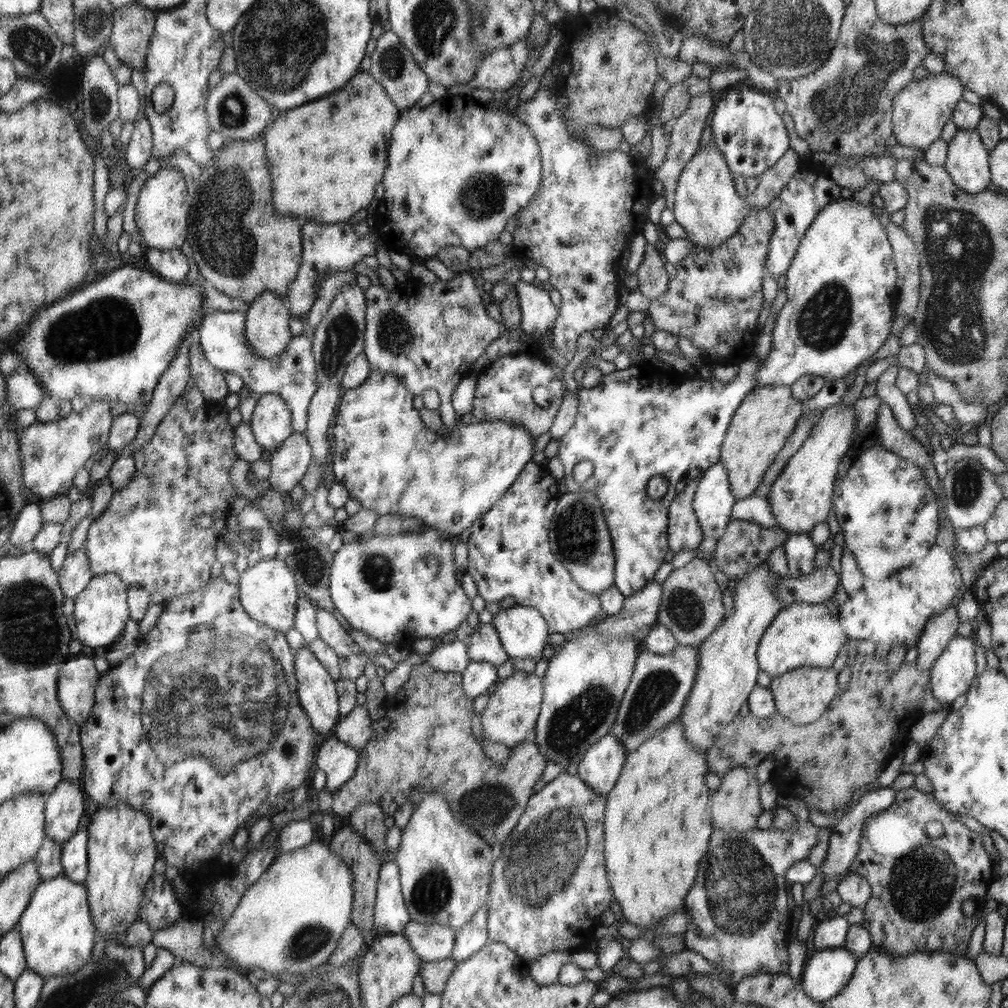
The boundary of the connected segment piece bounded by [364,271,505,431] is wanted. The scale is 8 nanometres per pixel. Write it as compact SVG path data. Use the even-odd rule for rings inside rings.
M467 271L458 273L450 280L437 279L432 284L420 284L418 298L416 294L398 296L396 292L388 292L388 288L384 290L372 284L365 290L368 308L365 310L364 353L371 370L393 372L412 396L418 396L429 389L435 390L439 394L438 411L444 423L444 431L452 429L460 420L452 401L457 385L465 376L475 375L475 362L486 352L489 344L505 331L502 324L486 314L480 290L474 284L474 275Z

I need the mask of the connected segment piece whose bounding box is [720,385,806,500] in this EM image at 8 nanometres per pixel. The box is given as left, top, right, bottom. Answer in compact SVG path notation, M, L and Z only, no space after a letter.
M760 385L745 398L737 409L721 446L720 462L724 463L726 471L729 472L734 499L743 500L757 494L766 471L784 449L788 436L792 436L805 410L805 403L793 397L791 386Z

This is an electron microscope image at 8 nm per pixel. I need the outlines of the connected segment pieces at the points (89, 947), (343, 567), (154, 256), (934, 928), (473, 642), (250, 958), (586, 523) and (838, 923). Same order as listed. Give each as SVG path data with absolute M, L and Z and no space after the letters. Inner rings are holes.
M64 875L40 882L18 928L22 932L27 969L44 980L72 975L90 963L98 938L89 910L88 890Z
M427 528L422 532L403 533L392 537L373 537L363 542L342 545L334 552L329 574L329 592L334 607L351 624L356 632L361 630L380 642L398 643L401 639L446 638L446 632L454 632L472 612L470 598L464 594L456 574L454 541L442 537L438 531ZM426 556L436 556L440 570L434 580L420 582L416 576L416 562Z
M149 249L145 256L150 270L168 282L182 282L188 276L188 258L180 249L168 251Z
M913 785L910 788L897 791L897 798L890 805L890 808L880 811L876 815L872 815L865 822L865 827L861 832L861 839L859 842L859 849L856 853L854 862L850 865L850 872L862 875L871 886L870 898L862 907L865 911L864 921L861 925L869 931L873 943L873 949L878 952L888 952L890 956L912 956L916 953L949 953L957 956L967 957L968 943L971 939L972 932L976 928L977 922L975 915L971 917L964 917L962 913L962 903L965 900L973 900L979 905L986 898L986 892L990 884L992 884L996 877L993 875L994 858L982 845L982 837L980 833L970 830L960 819L955 817L949 810L938 802L929 794L924 794L923 791ZM928 822L940 822L944 828L943 836L938 838L931 838L927 833L925 826Z
M480 623L470 638L468 658L472 662L487 662L499 667L509 659L496 629L490 623Z
M312 841L298 850L278 855L265 873L246 889L222 930L215 932L216 947L230 961L238 963L246 977L251 977L254 969L262 969L269 977L276 977L280 973L311 974L320 965L327 963L336 950L340 936L352 922L353 902L353 874L350 866L346 866L322 842Z
M579 490L566 493L558 500L558 518L549 524L550 542L558 550L557 558L562 558L570 566L574 582L588 592L600 595L616 585L616 555L613 553L613 539L610 535L606 516L602 513L601 503L594 493Z
M820 916L814 928L814 947L817 950L838 948L845 945L848 928L851 924L845 916Z

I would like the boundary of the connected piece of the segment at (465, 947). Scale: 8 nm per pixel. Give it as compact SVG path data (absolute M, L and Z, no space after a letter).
M483 906L469 924L456 932L457 944L452 950L452 956L450 957L452 960L456 963L463 963L468 958L482 952L483 947L490 943L486 923L487 906Z

